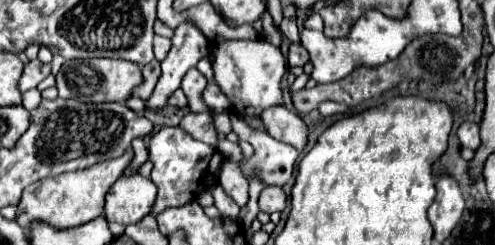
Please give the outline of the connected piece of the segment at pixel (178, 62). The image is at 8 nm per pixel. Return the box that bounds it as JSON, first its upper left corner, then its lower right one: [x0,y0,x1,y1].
[146,22,210,112]

